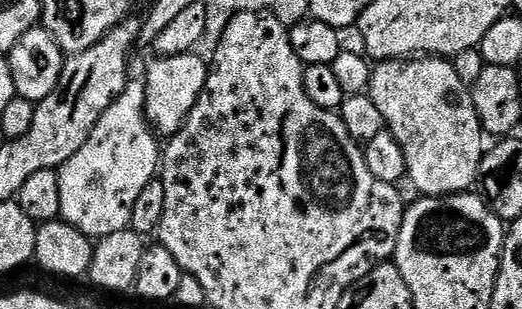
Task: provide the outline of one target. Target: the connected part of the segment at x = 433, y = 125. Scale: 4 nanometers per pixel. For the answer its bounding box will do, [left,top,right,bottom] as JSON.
[369,57,485,197]

